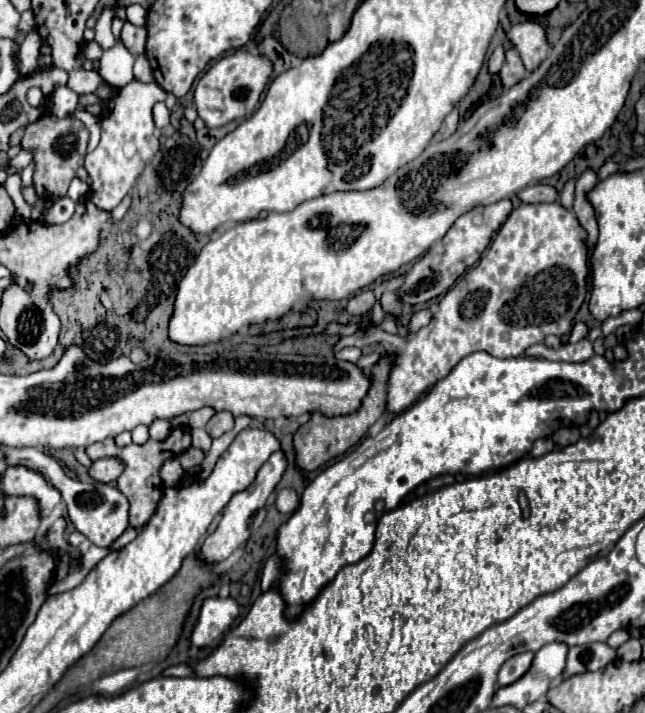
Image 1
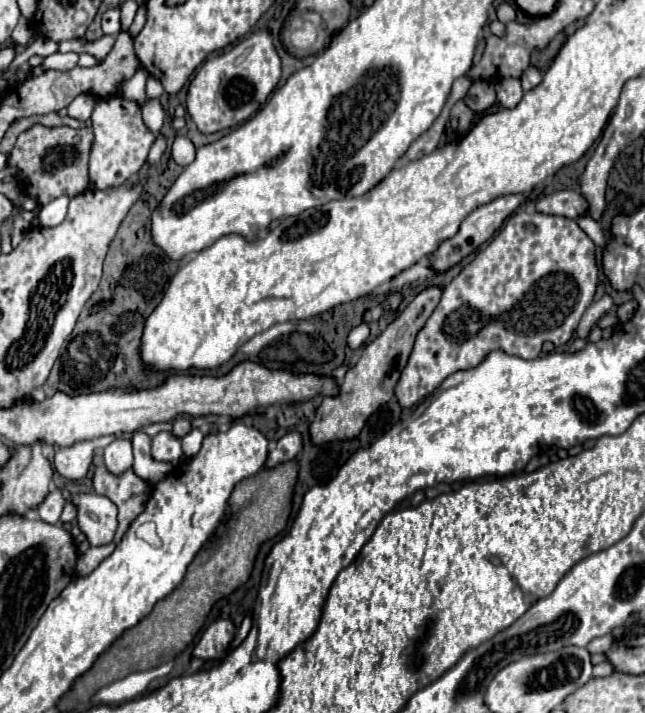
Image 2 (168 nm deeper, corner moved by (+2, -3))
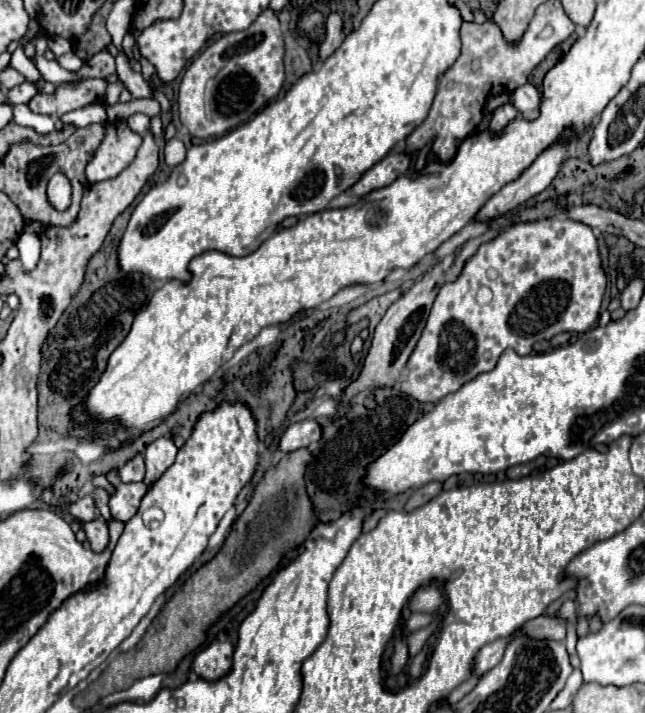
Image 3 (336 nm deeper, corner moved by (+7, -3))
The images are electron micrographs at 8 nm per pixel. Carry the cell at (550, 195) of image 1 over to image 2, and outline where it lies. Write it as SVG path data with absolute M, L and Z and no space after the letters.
M561 190L543 196L537 202L537 210L543 214L581 218L581 216L589 216L589 202L575 190Z

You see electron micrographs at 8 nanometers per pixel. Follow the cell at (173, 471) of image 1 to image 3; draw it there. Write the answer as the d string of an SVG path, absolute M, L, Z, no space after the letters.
M136 454L120 468L122 482L140 482L144 480L144 458L142 454Z

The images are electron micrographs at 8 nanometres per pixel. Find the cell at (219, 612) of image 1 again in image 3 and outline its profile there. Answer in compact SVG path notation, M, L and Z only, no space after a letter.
M212 640L204 650L200 650L194 656L192 668L196 670L198 676L206 680L218 680L232 666L232 652L234 652L234 646L228 640L226 642Z

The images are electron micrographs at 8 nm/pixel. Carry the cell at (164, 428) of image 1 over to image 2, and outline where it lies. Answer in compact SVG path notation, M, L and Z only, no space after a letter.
M159 432L153 438L153 446L151 446L151 456L159 462L169 462L173 466L177 466L183 458L183 450L181 450L181 440L175 438L171 432Z

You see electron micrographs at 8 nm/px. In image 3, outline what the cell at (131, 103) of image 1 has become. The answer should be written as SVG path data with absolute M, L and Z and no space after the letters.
M114 120L106 124L104 138L86 166L86 178L90 184L118 176L136 156L142 144L142 136L132 132L126 120Z

